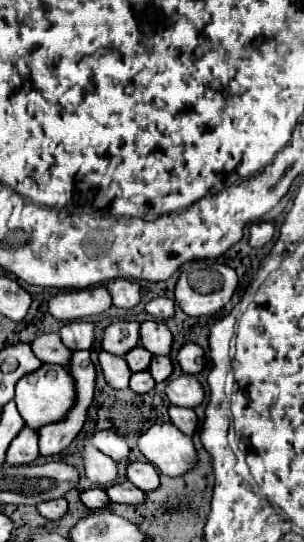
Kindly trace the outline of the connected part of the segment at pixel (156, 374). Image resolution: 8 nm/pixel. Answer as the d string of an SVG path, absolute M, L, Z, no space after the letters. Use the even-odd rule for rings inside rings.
M157 355L157 357L151 359L149 373L151 373L151 377L153 377L157 383L165 381L165 379L171 375L171 371L173 371L173 365L171 365L171 359L169 359L169 357Z

